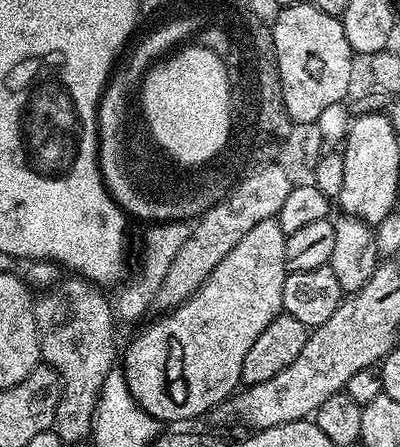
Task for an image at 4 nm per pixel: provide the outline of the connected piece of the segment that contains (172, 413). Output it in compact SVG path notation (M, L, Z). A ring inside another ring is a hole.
M275 217L262 219L262 223L257 223L249 233L242 235L240 242L234 246L234 251L230 251L230 255L226 255L226 259L222 259L222 263L218 263L218 267L214 267L214 271L206 279L206 283L200 286L183 305L175 306L167 315L161 316L164 318L157 325L150 326L141 337L136 337L129 343L128 350L124 353L122 368L130 395L133 396L137 404L160 423L165 423L165 421L188 421L191 417L200 417L207 409L212 409L221 402L221 405L227 402L237 392L236 385L241 384L240 376L242 375L242 363L246 360L246 351L250 351L254 339L258 339L258 335L262 335L262 331L266 331L266 327L270 327L272 320L279 317L282 312L282 283L288 278L288 275L286 235Z

